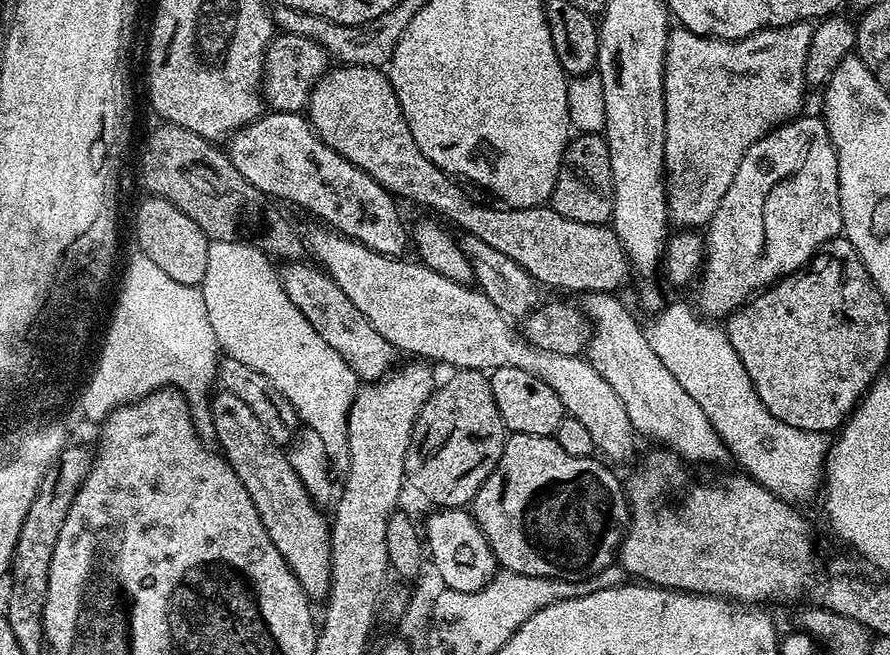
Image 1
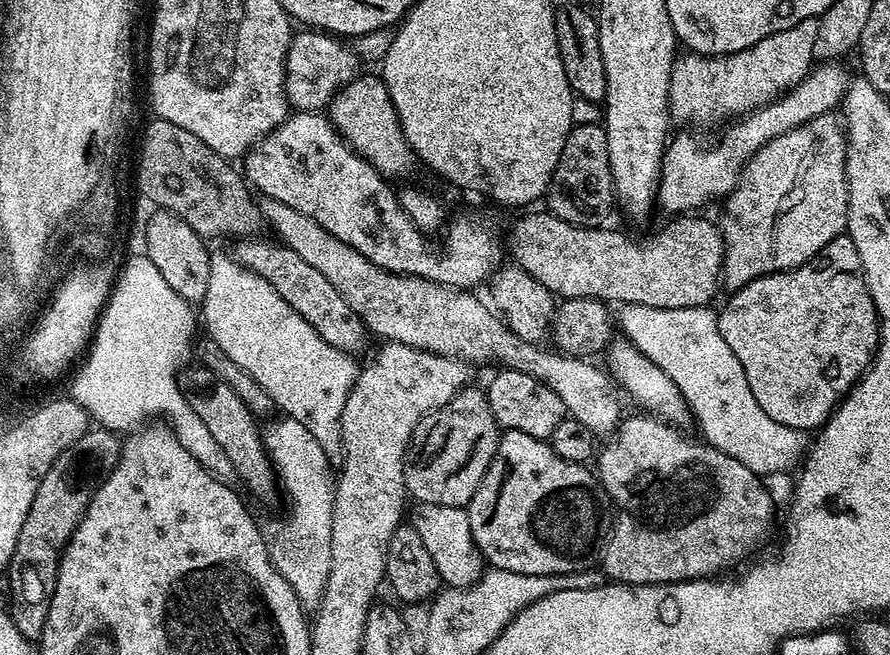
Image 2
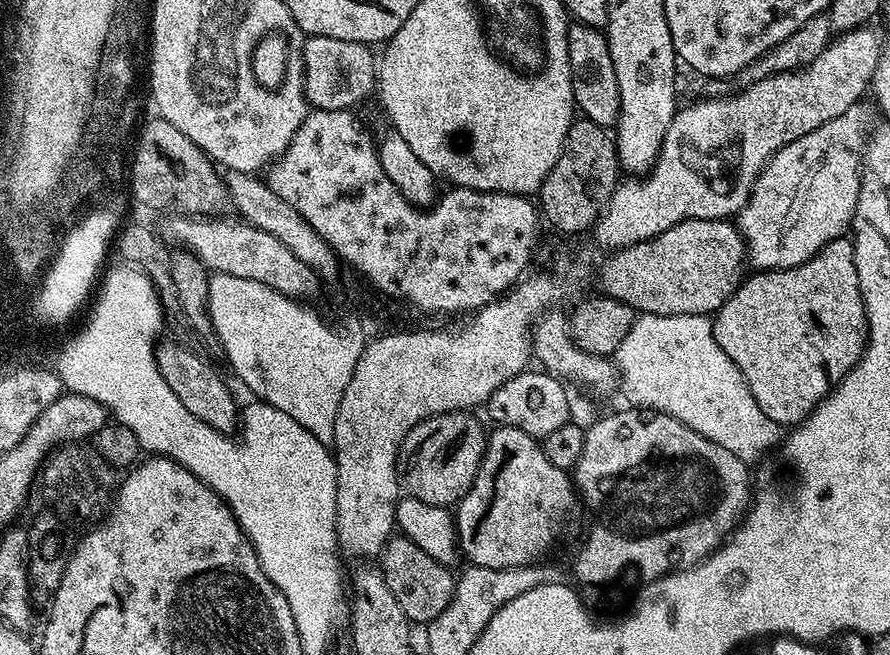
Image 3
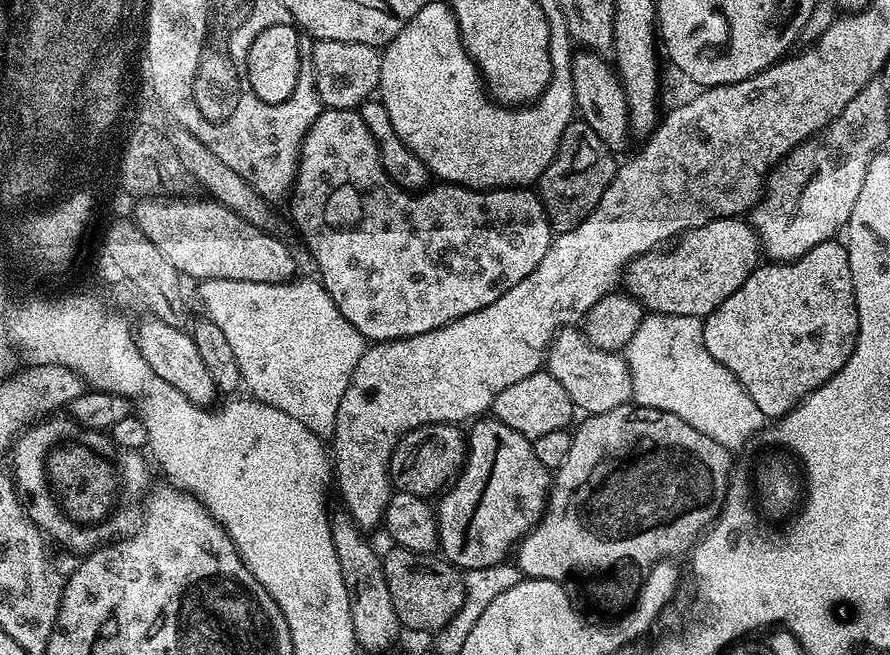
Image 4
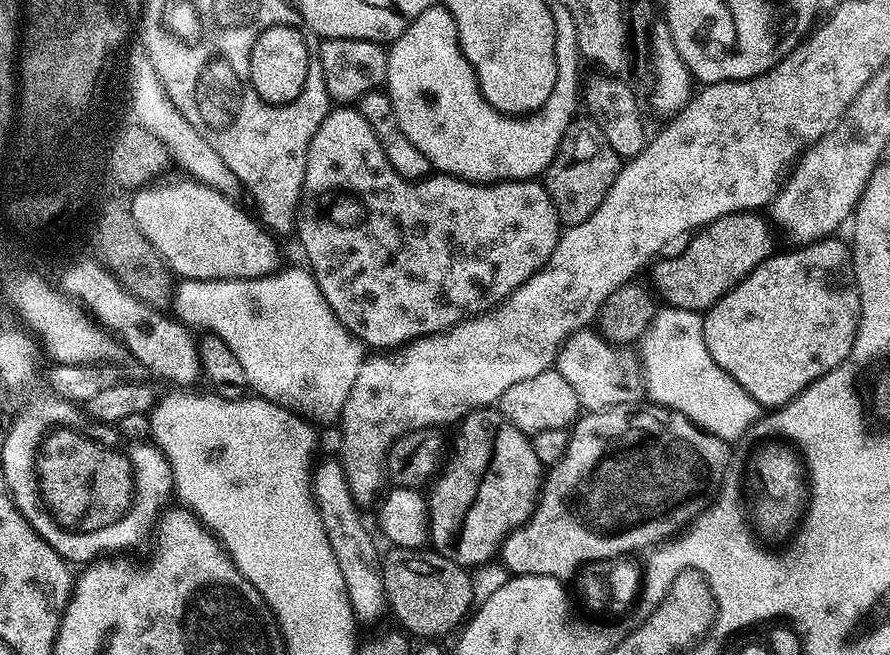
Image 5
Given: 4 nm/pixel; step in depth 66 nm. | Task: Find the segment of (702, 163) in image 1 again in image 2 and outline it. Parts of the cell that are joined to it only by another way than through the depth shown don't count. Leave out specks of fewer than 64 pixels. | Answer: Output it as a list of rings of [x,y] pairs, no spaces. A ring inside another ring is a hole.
[[[811,16],[782,34],[770,34],[732,56],[700,56],[697,52],[677,55],[668,99],[671,119],[684,124],[680,126],[723,125],[772,103],[808,75],[814,64],[817,35],[818,19]]]

